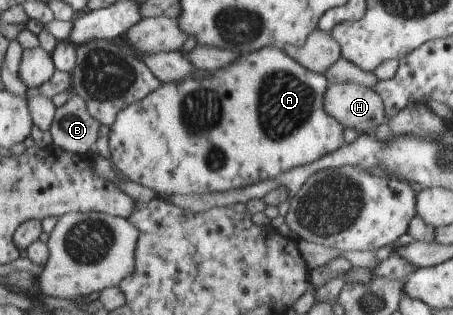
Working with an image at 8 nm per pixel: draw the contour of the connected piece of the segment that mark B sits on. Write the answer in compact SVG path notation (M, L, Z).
M75 93L58 109L51 128L53 145L71 153L89 156L95 151L103 125L103 122L91 113L88 101Z

